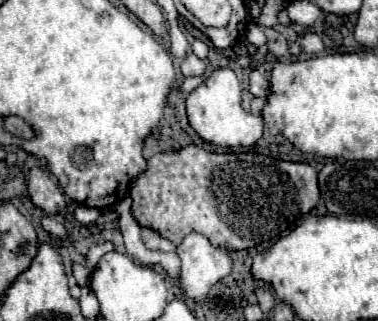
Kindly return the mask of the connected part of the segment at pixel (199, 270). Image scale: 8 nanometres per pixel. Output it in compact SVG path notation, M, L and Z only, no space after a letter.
M195 232L177 246L177 254L181 258L181 274L175 282L193 300L203 300L215 282L233 272L231 252L211 246L205 236Z

